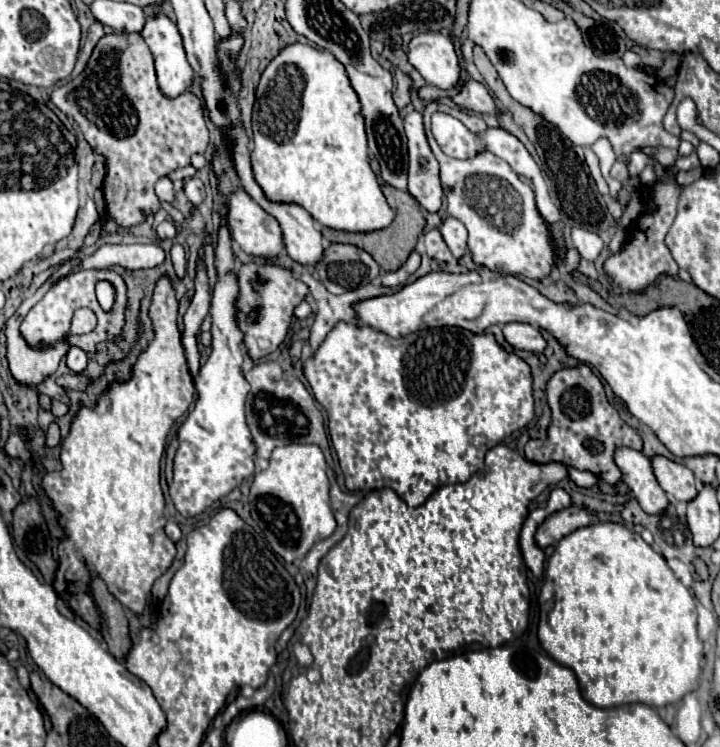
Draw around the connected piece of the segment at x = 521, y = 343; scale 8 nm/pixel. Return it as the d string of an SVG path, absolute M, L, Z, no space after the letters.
M506 323L504 337L516 349L526 349L532 353L542 353L544 347L548 345L546 339L542 337L542 331L528 323Z

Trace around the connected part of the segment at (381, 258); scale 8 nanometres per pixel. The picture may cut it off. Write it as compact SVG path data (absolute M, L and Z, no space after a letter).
M384 185L382 191L384 191L384 197L386 197L388 205L396 213L394 221L386 229L370 231L370 233L348 233L348 231L336 231L336 229L330 229L330 227L324 227L324 239L328 243L356 245L356 247L368 251L384 271L396 271L408 259L410 251L416 247L416 239L424 229L424 215L422 215L422 209L420 209L418 201L408 191L400 191L400 189L392 187L392 185Z

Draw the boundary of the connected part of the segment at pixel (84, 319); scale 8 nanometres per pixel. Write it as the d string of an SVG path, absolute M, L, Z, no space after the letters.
M80 308L83 310L83 316L76 314L72 319L70 333L72 334L87 334L97 325L97 318L94 312L88 308Z

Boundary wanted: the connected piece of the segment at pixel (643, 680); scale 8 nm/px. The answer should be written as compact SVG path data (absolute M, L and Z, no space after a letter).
M598 521L560 539L548 561L538 603L539 642L554 661L576 673L582 697L588 703L596 707L626 703L662 707L680 701L696 689L702 663L702 641L696 633L696 603L690 591L674 577L666 559L632 529L614 521Z

